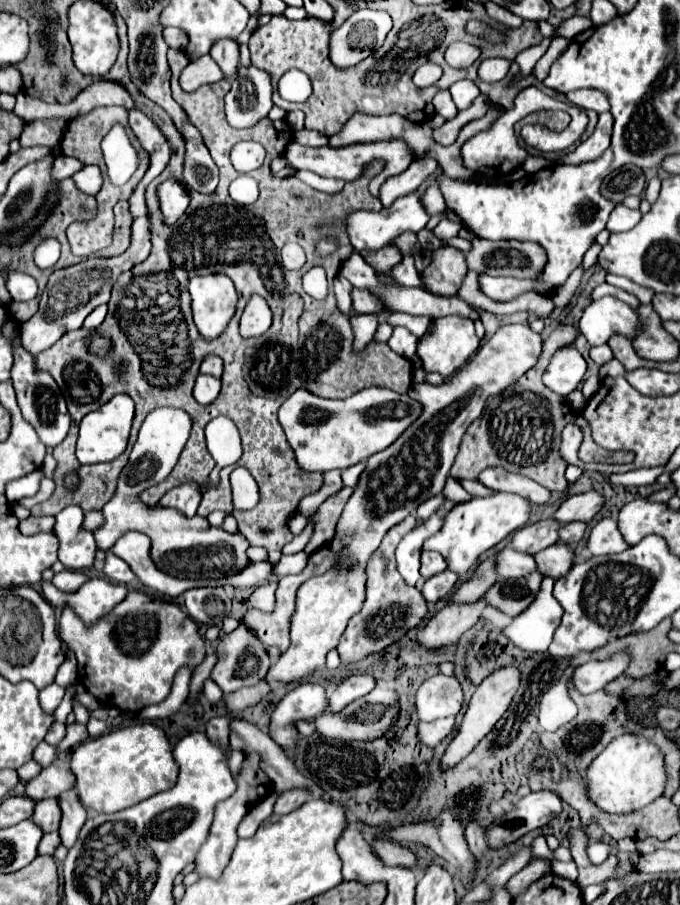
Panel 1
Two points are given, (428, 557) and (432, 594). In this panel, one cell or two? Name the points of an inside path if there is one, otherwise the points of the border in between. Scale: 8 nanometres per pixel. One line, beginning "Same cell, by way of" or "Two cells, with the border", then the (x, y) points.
Two cells, with the border (422, 581), (431, 579), (434, 575), (438, 575), (438, 573), (443, 573), (448, 568)

